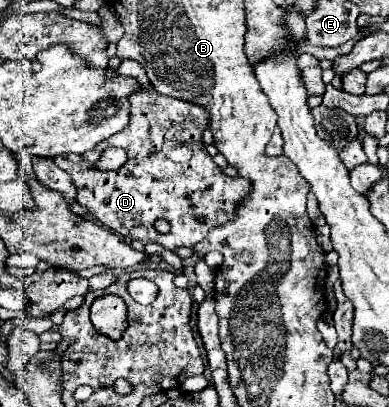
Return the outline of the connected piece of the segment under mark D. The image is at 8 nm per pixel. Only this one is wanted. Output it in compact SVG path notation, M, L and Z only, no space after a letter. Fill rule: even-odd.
M153 86L143 90L139 88L129 96L131 102L131 120L129 124L113 134L113 138L107 138L105 142L97 144L93 150L81 154L81 156L57 156L53 162L63 168L65 172L71 174L73 184L77 186L77 202L89 210L89 214L99 220L103 226L111 228L113 232L121 236L129 236L131 240L139 240L143 244L155 242L161 244L167 250L173 250L177 246L193 246L201 242L207 236L207 230L213 226L227 222L229 218L235 218L235 206L249 194L249 180L245 178L229 178L209 156L201 142L201 134L207 128L207 110L203 106L197 106L193 102L161 96ZM107 146L121 146L129 150L129 162L117 170L117 172L97 172L93 170L93 164L101 156L101 152ZM203 216L205 220L199 222L197 218ZM155 220L167 220L169 222L169 232L159 234L153 230Z

